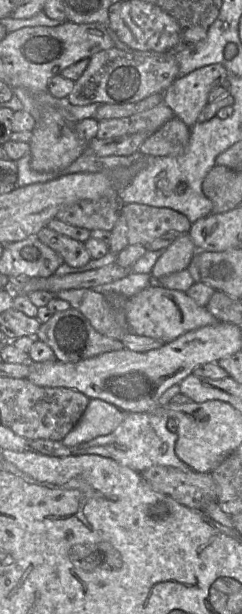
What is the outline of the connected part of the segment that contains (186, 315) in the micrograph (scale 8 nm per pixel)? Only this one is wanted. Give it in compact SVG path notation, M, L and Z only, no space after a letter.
M150 285L129 298L125 306L125 315L131 332L164 343L169 343L187 332L219 322L206 307L197 305L186 292L169 290L159 285Z

